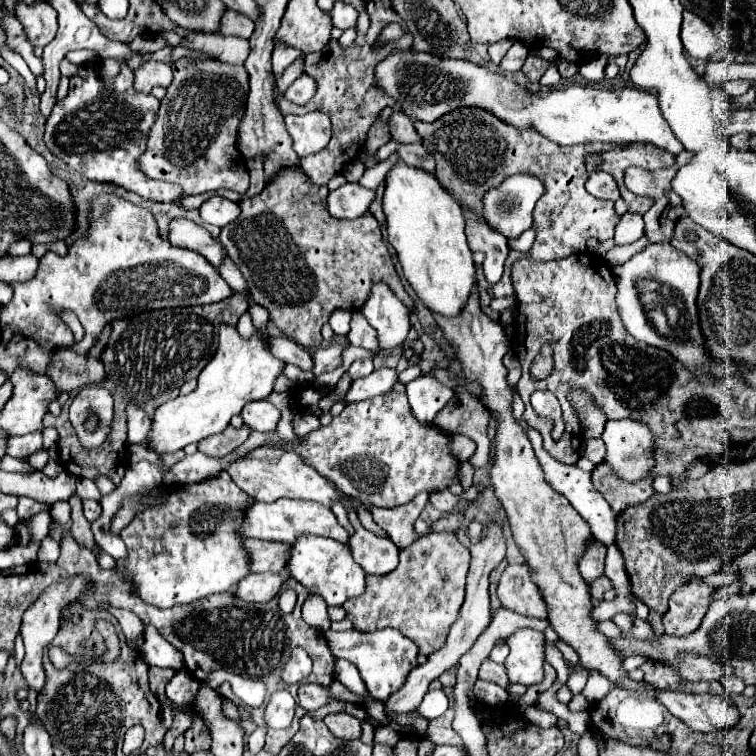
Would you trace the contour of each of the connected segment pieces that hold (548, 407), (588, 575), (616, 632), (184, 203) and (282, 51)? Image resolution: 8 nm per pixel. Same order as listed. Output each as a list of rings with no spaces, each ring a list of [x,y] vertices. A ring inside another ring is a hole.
[[[534,391],[532,397],[530,397],[530,403],[532,403],[532,409],[538,415],[552,419],[554,427],[551,431],[551,436],[555,441],[558,441],[565,430],[562,409],[558,399],[548,391]]]
[[[592,539],[588,545],[588,551],[584,553],[584,557],[578,563],[580,567],[580,575],[584,577],[584,581],[590,585],[592,581],[596,581],[596,577],[604,575],[604,545],[596,545],[596,541]]]
[[[606,621],[606,623],[600,623],[598,625],[598,631],[600,633],[604,633],[606,637],[610,637],[610,639],[620,639],[620,637],[626,637],[626,633],[622,633],[612,621]]]
[[[200,193],[200,195],[188,195],[188,197],[184,197],[182,201],[180,201],[180,207],[184,207],[184,209],[188,209],[188,211],[192,211],[192,209],[198,209],[200,205],[202,205],[202,201],[208,197],[208,195],[212,195],[212,193]]]
[[[276,45],[274,47],[274,53],[272,53],[272,69],[274,69],[274,75],[276,77],[282,77],[282,71],[300,57],[300,51],[298,49],[292,49],[292,47],[286,47],[286,45]]]

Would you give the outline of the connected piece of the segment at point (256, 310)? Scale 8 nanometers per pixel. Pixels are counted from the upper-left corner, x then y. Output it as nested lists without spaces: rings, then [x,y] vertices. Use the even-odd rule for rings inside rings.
[[[252,303],[252,305],[250,305],[250,315],[252,315],[252,321],[254,321],[256,327],[268,323],[268,311],[266,311],[264,307],[260,307],[260,305],[254,305],[254,303]]]

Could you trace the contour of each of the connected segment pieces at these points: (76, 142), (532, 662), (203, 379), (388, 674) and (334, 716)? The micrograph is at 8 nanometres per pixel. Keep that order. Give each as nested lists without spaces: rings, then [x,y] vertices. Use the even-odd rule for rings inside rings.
[[[84,63],[78,67],[78,75],[72,79],[68,95],[56,103],[52,115],[48,117],[44,143],[66,165],[90,181],[110,181],[150,201],[178,201],[182,193],[180,185],[152,181],[150,177],[144,177],[140,169],[136,169],[136,161],[140,153],[144,153],[144,145],[156,121],[158,109],[158,99],[136,93],[134,71],[128,67],[128,63],[122,63],[120,73],[110,81],[100,77],[94,63]]]
[[[518,629],[506,639],[510,655],[506,659],[506,671],[512,683],[534,685],[544,677],[544,633],[534,629]]]
[[[220,325],[218,335],[220,345],[212,361],[200,373],[198,387],[190,395],[180,395],[156,409],[148,445],[154,447],[158,455],[184,449],[188,443],[198,443],[208,435],[222,433],[230,419],[238,415],[248,401],[266,399],[272,393],[274,381],[286,365],[270,353],[266,327],[256,329],[248,339],[244,339],[236,327]]]
[[[330,629],[326,631],[326,641],[334,657],[348,659],[350,663],[358,667],[368,693],[376,701],[386,701],[390,693],[398,691],[404,685],[410,669],[416,667],[418,647],[410,639],[406,639],[400,631],[394,631],[394,629],[376,629],[376,631],[366,631],[366,633],[358,629],[336,633]]]
[[[344,711],[340,713],[330,713],[324,717],[326,725],[330,727],[332,735],[342,737],[342,739],[356,739],[360,737],[360,721]]]

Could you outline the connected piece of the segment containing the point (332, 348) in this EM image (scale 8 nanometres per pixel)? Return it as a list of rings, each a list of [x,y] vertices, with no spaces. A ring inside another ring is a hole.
[[[332,341],[328,347],[316,349],[316,353],[314,353],[314,375],[338,369],[342,365],[342,353],[346,347],[348,347],[348,343]]]

